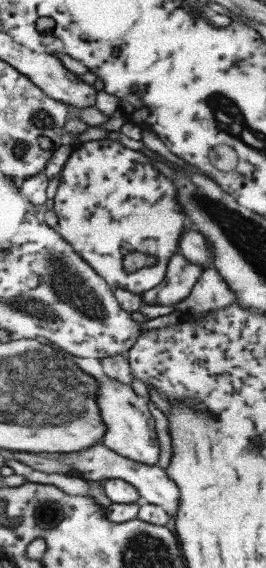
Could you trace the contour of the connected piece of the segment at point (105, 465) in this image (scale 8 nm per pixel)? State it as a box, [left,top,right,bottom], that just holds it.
[52,442,182,519]

